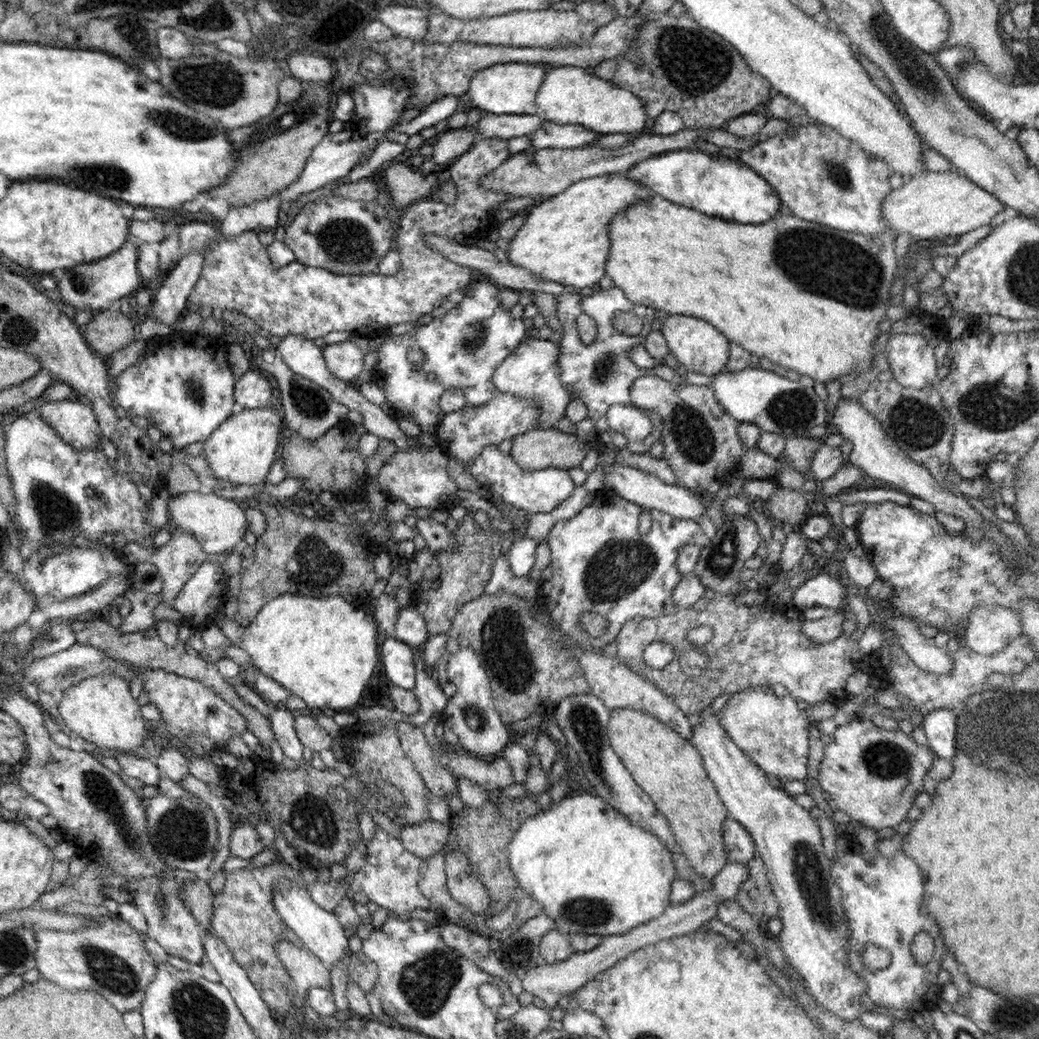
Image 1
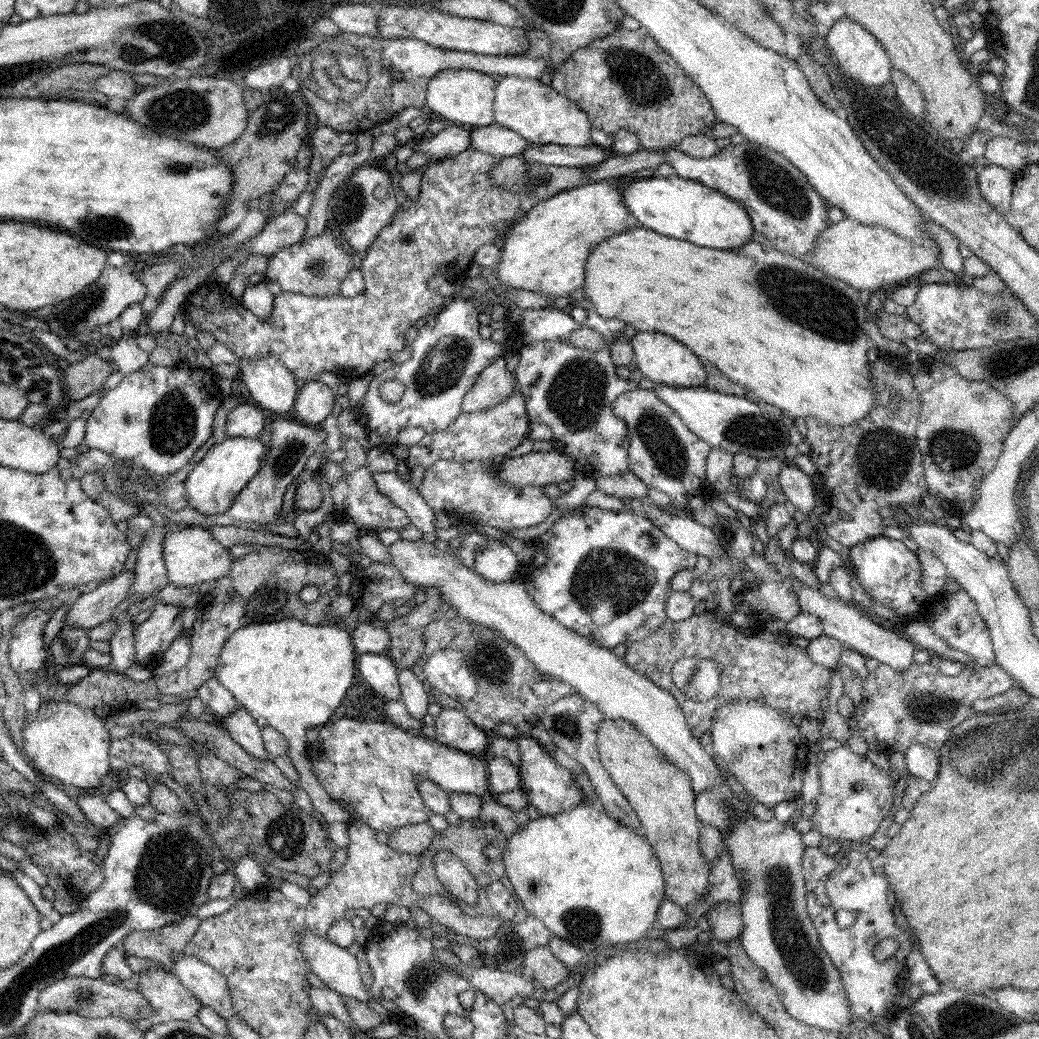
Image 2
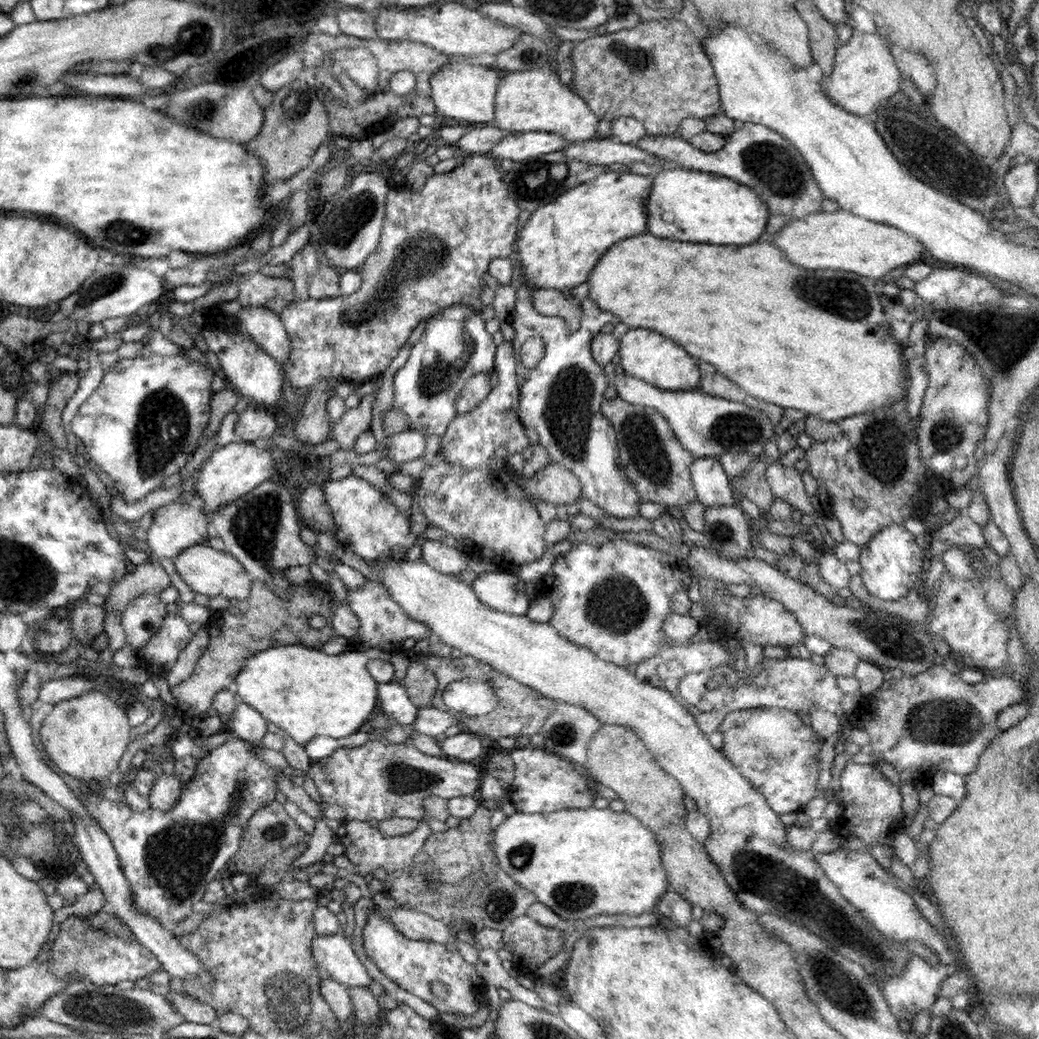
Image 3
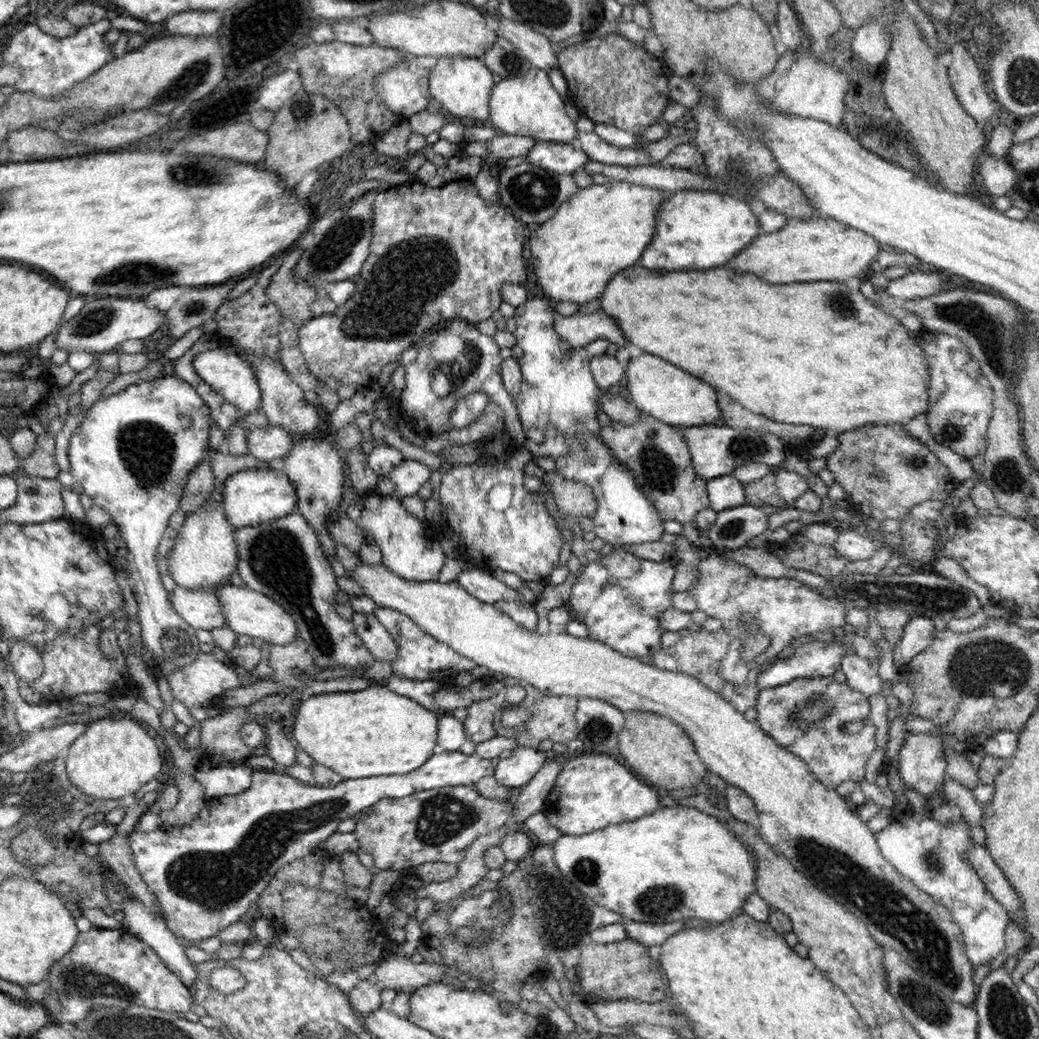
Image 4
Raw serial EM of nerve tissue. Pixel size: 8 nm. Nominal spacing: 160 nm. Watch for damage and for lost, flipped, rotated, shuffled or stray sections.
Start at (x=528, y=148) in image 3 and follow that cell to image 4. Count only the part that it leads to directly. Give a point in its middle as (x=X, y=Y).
(x=559, y=157)

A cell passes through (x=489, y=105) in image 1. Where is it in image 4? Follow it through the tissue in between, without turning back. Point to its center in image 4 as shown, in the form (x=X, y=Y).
(x=463, y=86)

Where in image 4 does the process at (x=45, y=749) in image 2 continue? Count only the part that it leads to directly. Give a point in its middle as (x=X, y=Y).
(x=114, y=757)

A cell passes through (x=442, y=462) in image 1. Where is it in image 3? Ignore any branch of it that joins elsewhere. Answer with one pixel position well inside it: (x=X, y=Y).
(x=365, y=522)

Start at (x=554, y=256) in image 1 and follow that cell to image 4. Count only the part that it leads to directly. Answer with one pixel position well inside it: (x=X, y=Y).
(x=574, y=255)

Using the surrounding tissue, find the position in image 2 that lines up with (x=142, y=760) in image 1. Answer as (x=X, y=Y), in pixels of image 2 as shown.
(x=109, y=810)

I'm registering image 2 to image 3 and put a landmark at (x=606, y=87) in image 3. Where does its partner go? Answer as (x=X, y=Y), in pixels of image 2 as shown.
(x=601, y=91)

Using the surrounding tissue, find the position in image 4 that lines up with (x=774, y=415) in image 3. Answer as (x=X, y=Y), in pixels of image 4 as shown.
(x=783, y=427)

